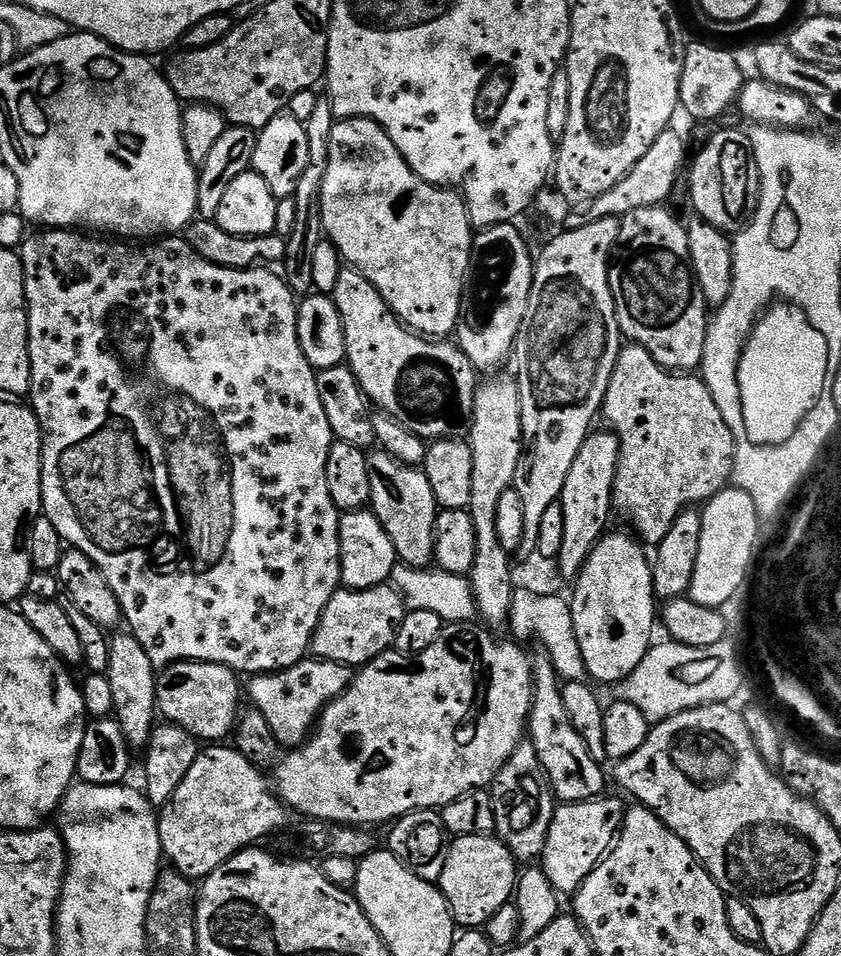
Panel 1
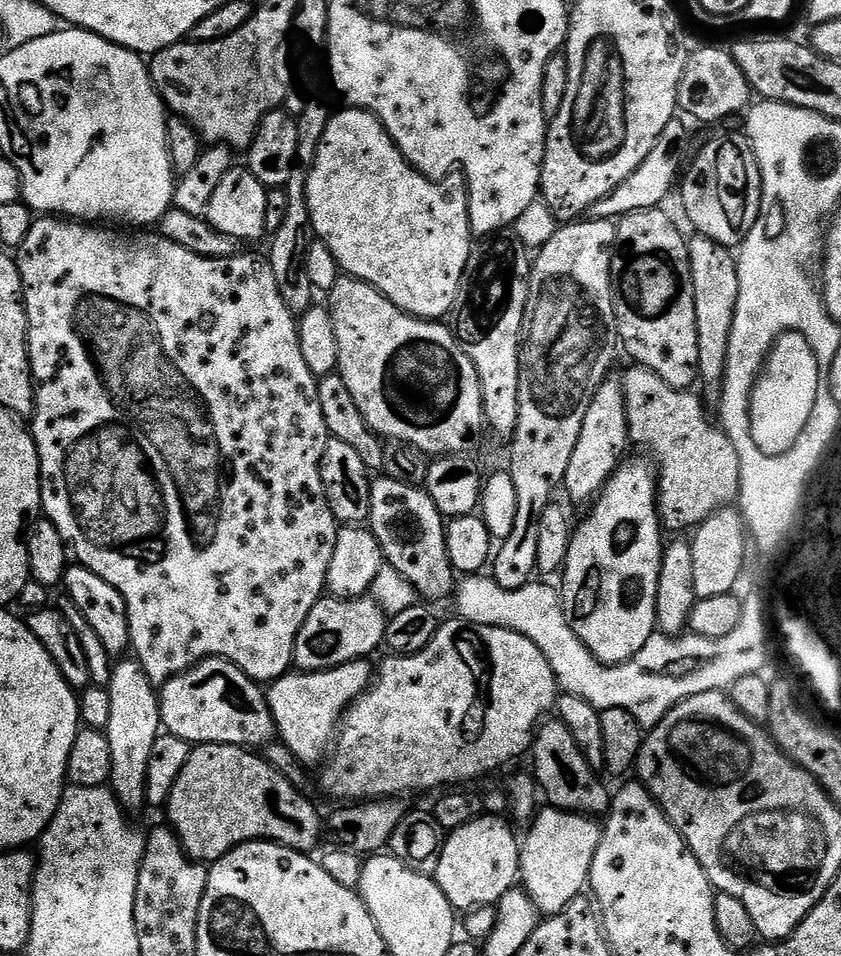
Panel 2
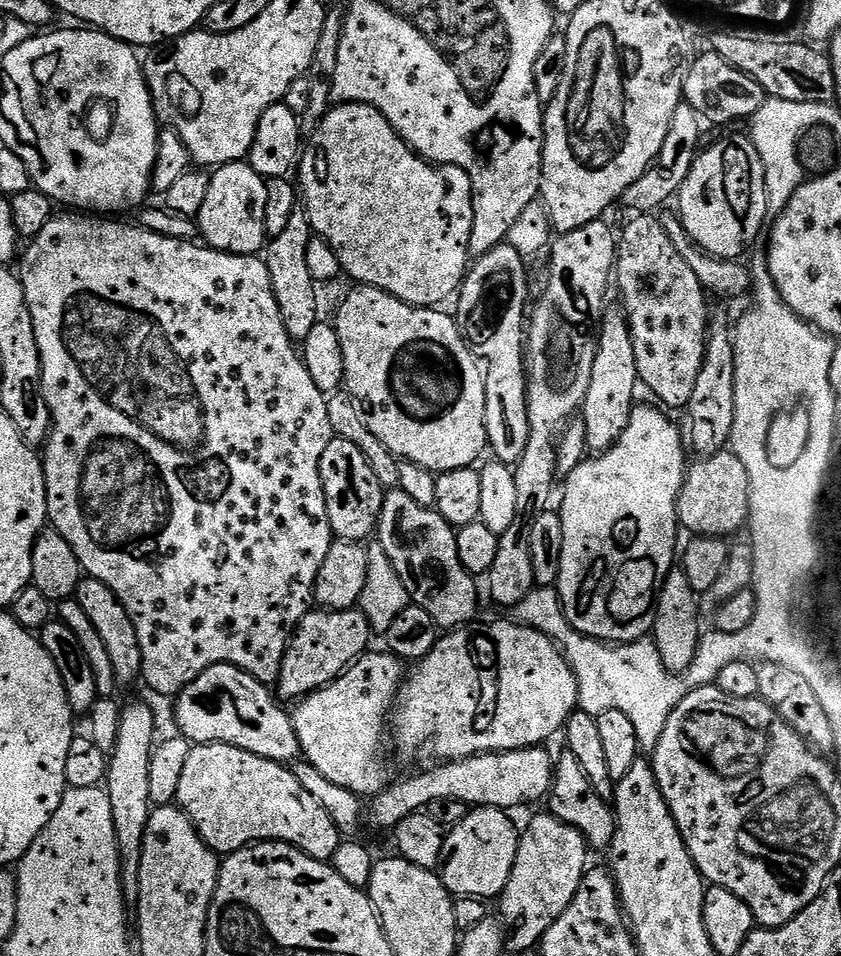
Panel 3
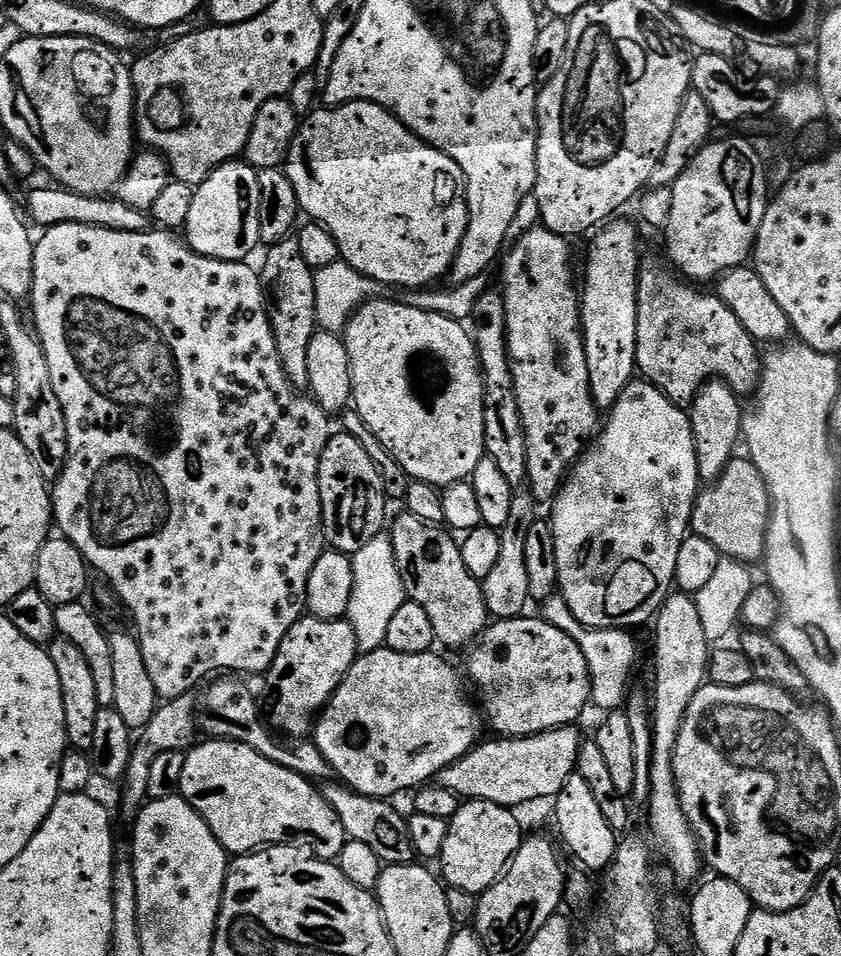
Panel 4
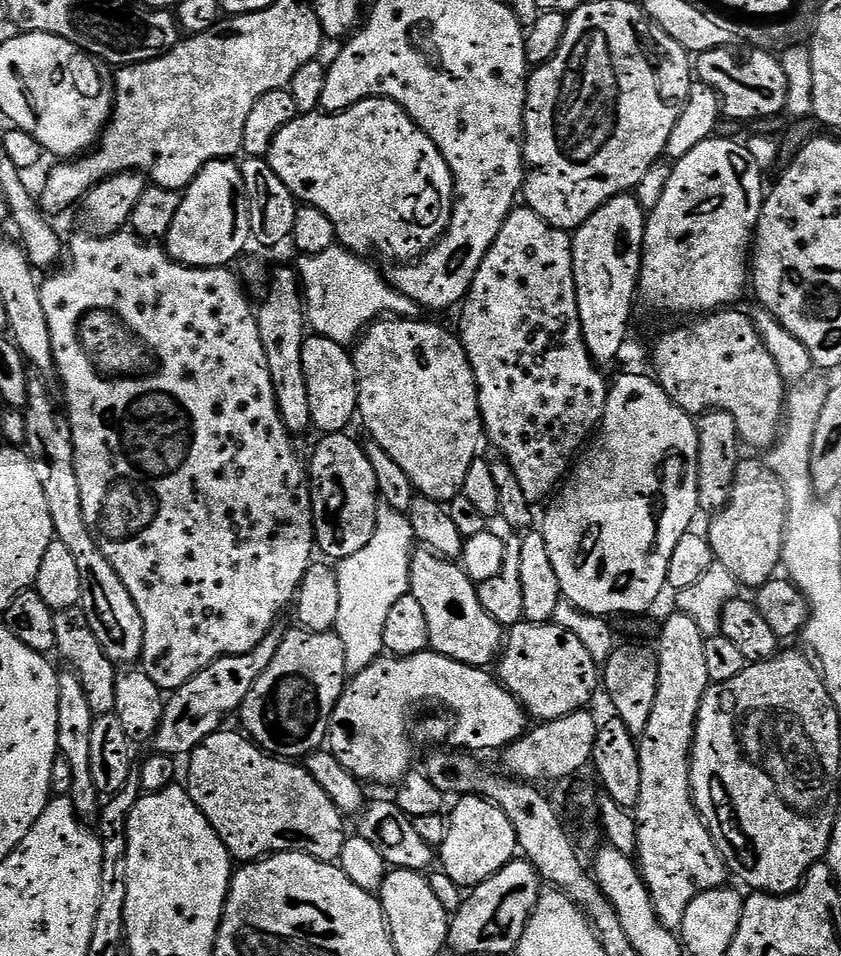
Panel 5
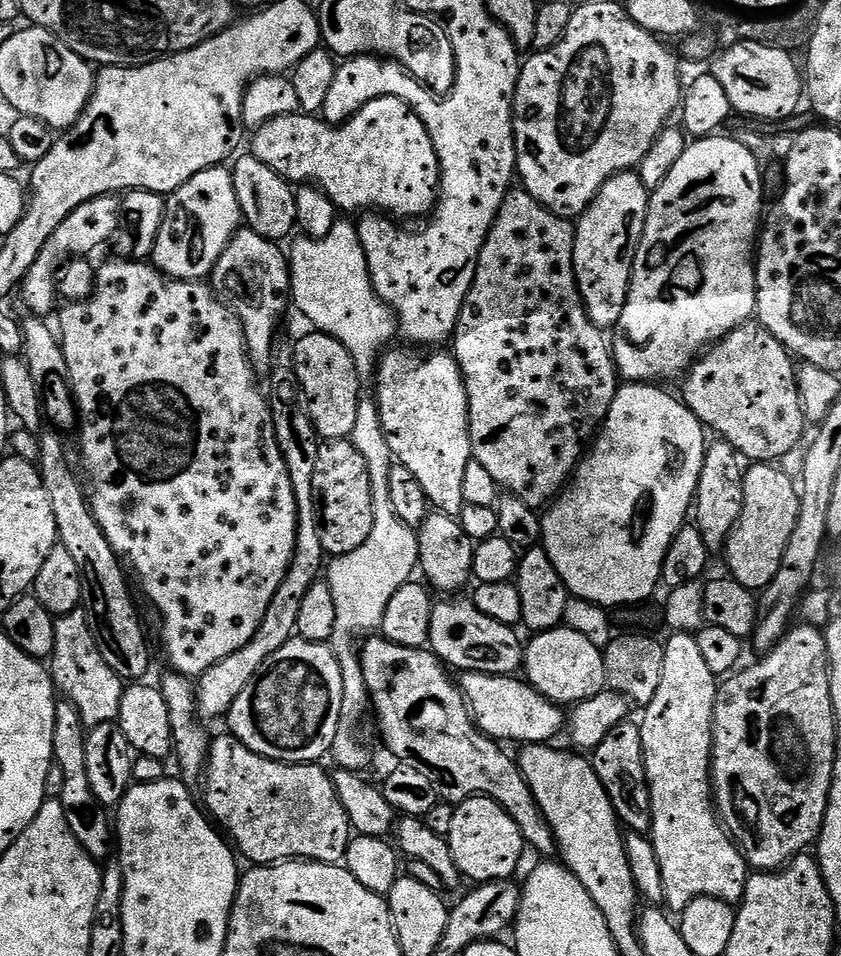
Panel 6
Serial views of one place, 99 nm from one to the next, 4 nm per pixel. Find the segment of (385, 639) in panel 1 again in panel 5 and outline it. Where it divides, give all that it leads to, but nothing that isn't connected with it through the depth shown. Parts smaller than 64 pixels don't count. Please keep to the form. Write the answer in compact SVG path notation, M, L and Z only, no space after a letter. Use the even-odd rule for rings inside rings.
M285 631L282 646L278 646L278 654L274 654L274 662L270 662L270 666L266 666L262 673L262 678L254 682L254 690L246 694L238 713L238 719L244 723L243 731L252 743L277 758L306 758L325 747L334 706L338 706L349 675L346 670L346 650L342 650L342 638L338 638L335 631L295 631Z

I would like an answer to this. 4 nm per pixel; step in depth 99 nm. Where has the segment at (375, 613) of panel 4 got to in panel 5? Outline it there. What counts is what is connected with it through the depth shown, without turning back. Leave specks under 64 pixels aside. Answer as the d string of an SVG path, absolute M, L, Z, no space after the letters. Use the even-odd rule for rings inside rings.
M381 502L376 511L376 525L374 534L370 534L370 542L366 542L358 554L350 554L350 558L339 561L336 568L338 622L334 631L338 638L342 638L349 674L366 670L366 666L380 659L384 652L382 630L386 630L386 618L394 602L409 595L410 562L417 544L408 513L394 510Z

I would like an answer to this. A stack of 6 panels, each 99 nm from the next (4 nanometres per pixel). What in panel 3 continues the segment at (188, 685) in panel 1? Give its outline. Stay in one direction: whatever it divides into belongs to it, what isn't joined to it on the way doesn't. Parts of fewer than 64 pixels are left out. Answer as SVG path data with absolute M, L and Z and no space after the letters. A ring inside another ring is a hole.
M229 664L210 666L175 697L179 735L193 745L229 744L238 750L258 754L258 758L291 765L302 756L298 734L291 715L283 712L276 705L277 697L268 692L271 692L269 685L255 680L240 668Z

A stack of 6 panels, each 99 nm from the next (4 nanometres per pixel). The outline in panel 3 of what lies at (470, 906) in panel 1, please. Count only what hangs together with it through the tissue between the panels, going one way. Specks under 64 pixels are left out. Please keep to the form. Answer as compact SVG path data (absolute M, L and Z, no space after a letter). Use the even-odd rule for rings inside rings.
M473 807L453 828L447 829L438 875L453 897L473 896L485 902L499 897L514 870L520 832L503 808Z

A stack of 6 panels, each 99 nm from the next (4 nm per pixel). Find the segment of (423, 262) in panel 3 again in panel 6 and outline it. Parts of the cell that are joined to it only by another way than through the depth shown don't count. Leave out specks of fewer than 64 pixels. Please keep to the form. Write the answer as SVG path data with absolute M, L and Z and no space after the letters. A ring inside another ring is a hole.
M378 98L362 106L362 110L355 112L345 124L329 124L327 120L312 114L279 116L260 125L251 136L250 152L258 158L258 162L266 162L270 170L293 185L322 189L341 213L360 214L365 210L375 210L392 218L427 217L435 209L440 191L438 154L434 150L434 142L430 142L426 126L422 126L422 118L418 118L409 104L398 98Z

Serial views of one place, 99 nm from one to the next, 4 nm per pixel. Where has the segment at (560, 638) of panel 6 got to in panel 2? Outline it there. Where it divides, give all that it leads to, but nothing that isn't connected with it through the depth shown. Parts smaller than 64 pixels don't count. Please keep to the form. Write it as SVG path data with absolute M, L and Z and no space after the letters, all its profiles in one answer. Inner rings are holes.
M459 618L444 620L440 629L430 638L430 646L413 656L389 655L388 660L378 664L378 671L371 681L368 691L348 705L343 720L340 721L338 735L334 747L323 765L324 773L320 776L320 784L332 796L344 800L340 802L361 802L382 800L385 797L407 797L407 792L428 792L431 788L443 789L445 786L460 786L463 780L476 780L495 768L511 762L515 756L529 751L534 743L534 733L538 725L555 709L558 699L558 685L554 678L554 670L550 670L550 662L546 662L546 654L530 642L522 634L514 634L514 630L495 628L494 626L478 626Z

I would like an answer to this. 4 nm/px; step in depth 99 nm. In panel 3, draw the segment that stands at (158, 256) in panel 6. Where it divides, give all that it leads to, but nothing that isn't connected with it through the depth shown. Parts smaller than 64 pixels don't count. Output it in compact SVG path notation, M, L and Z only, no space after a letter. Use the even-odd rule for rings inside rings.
M246 162L221 164L211 173L210 190L206 190L206 202L202 202L202 210L198 217L198 232L203 243L220 252L233 252L236 256L255 256L265 247L266 233L266 181L258 175Z

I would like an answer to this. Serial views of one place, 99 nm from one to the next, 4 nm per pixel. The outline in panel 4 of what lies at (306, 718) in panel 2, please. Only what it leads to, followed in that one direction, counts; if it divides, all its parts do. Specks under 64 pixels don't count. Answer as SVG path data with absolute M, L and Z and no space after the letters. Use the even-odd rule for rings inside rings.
M385 646L357 655L346 678L328 699L314 725L314 742L326 762L330 762L333 773L353 792L377 798L396 798L392 796L399 792L411 793L435 781L440 772L476 747L480 724L482 728L481 713L474 700L472 705L471 698L464 693L462 676L460 681L459 674L438 652L398 654Z

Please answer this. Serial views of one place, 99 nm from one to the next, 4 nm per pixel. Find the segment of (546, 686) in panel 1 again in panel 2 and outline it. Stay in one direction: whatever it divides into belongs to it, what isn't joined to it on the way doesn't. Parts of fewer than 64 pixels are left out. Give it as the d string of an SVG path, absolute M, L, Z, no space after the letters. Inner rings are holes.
M548 718L537 727L534 733L534 743L530 749L533 756L532 764L536 767L534 779L549 805L560 808L564 812L578 812L593 818L600 818L607 813L612 805L613 793L607 792L596 781L597 773L588 764L588 759L582 754L578 742L574 742L574 734L566 730L559 718Z

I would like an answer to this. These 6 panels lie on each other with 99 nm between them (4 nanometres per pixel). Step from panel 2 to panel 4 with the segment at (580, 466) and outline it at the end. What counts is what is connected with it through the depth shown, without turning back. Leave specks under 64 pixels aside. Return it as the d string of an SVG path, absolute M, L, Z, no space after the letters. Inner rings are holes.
M613 218L591 237L588 261L584 264L584 292L579 293L580 327L584 333L586 370L590 374L590 390L597 409L614 407L622 390L634 379L636 367L636 339L638 338L638 294L636 281L640 275L642 257L636 249L636 228L628 220Z

